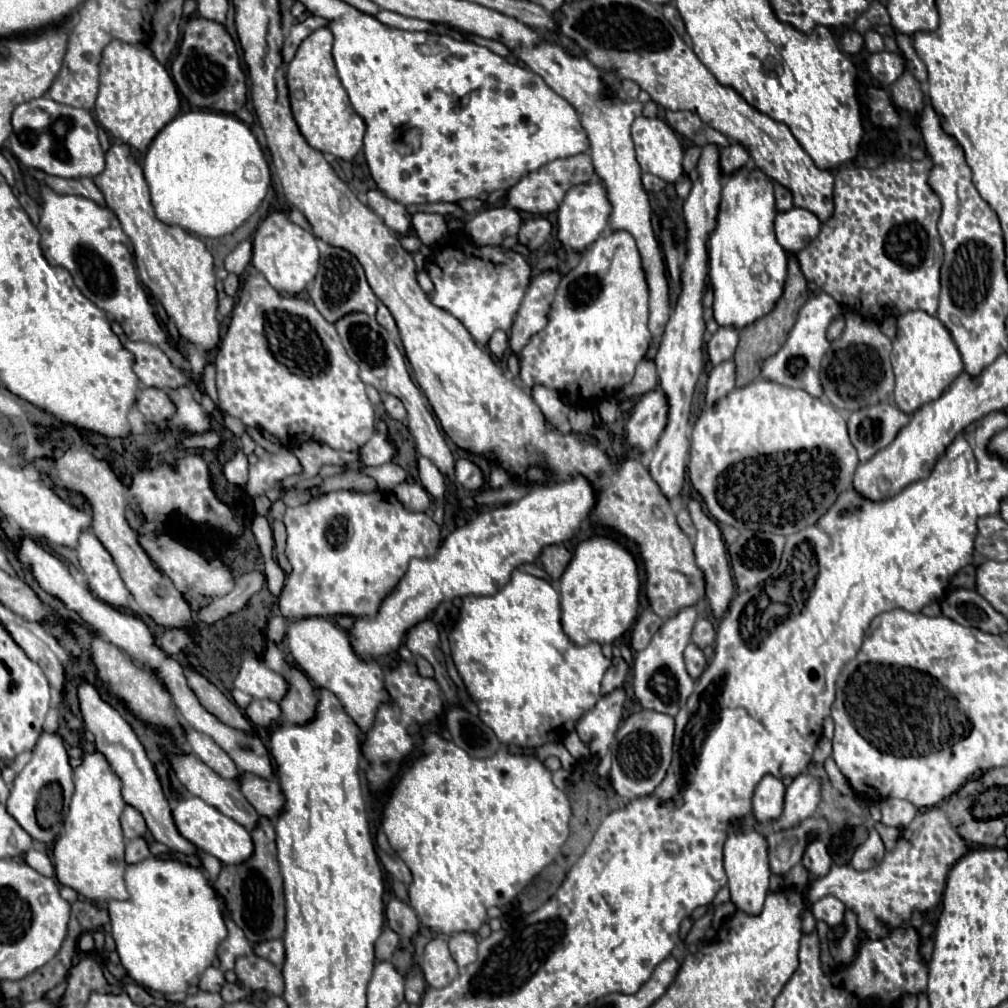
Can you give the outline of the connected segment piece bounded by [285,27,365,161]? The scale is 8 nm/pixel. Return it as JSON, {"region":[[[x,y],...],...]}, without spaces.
{"region":[[[327,27],[313,31],[299,45],[293,61],[287,65],[287,75],[285,75],[289,87],[291,111],[301,135],[313,149],[351,161],[363,145],[365,123],[355,113],[347,97],[347,91],[343,89],[337,77],[331,49],[333,49],[333,33]]]}

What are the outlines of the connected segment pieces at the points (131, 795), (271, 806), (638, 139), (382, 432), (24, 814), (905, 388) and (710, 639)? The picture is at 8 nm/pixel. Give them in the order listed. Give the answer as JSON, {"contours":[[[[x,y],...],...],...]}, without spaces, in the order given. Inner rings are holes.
{"contours":[[[[89,683],[79,685],[79,703],[81,703],[85,727],[95,737],[99,753],[105,755],[111,771],[121,779],[121,795],[123,795],[125,803],[139,809],[139,813],[145,817],[145,823],[147,823],[151,835],[155,837],[155,841],[167,845],[171,851],[177,851],[183,855],[197,855],[199,849],[177,831],[173,815],[171,815],[171,807],[169,807],[163,787],[157,779],[157,773],[155,773],[151,761],[147,759],[143,745],[139,743],[133,729],[127,725],[127,721],[121,717],[121,713],[117,709],[113,709],[109,703],[105,703],[101,699],[101,695],[97,693],[97,689]]],[[[251,773],[241,775],[241,793],[245,799],[257,809],[259,815],[267,817],[271,823],[275,823],[277,815],[281,813],[281,807],[285,807],[285,797],[281,795],[279,781],[267,781],[261,777],[255,777]]],[[[637,117],[631,125],[631,135],[635,141],[637,161],[645,173],[657,175],[667,183],[677,183],[683,179],[682,161],[684,148],[677,133],[663,121],[663,119],[649,119],[649,117]]],[[[379,423],[379,425],[377,425],[375,435],[371,437],[371,441],[367,441],[367,443],[361,447],[359,453],[361,453],[361,463],[363,463],[363,465],[371,465],[371,467],[383,465],[383,463],[387,463],[389,459],[393,459],[393,455],[395,455],[397,451],[395,451],[395,447],[393,447],[391,441],[389,441],[387,425],[385,425],[385,423]]],[[[43,731],[35,749],[33,749],[33,757],[31,761],[25,765],[25,769],[15,777],[15,785],[11,789],[11,795],[7,799],[7,811],[17,819],[17,823],[37,841],[45,841],[51,839],[55,833],[53,829],[41,829],[39,823],[37,823],[37,813],[35,813],[35,807],[37,807],[37,799],[39,799],[39,791],[51,783],[59,783],[61,785],[61,793],[63,793],[63,799],[71,799],[73,795],[73,775],[71,775],[71,765],[69,765],[69,755],[67,755],[67,749],[65,749],[65,743],[63,743],[63,737],[59,733],[47,733]]],[[[909,311],[897,317],[897,337],[893,339],[891,363],[895,371],[895,403],[905,415],[913,415],[919,407],[939,399],[943,391],[953,383],[957,375],[963,373],[961,355],[937,317],[923,311]]],[[[705,617],[697,619],[695,627],[693,627],[693,643],[699,647],[699,649],[705,649],[707,645],[713,645],[715,643],[715,627],[711,621],[707,621]]]]}

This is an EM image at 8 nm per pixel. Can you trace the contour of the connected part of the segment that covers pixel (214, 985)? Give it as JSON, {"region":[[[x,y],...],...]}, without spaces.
{"region":[[[209,967],[205,969],[205,973],[201,975],[201,981],[199,981],[199,989],[201,991],[211,991],[211,993],[217,993],[221,991],[221,987],[225,985],[225,977],[219,969],[215,967]]]}

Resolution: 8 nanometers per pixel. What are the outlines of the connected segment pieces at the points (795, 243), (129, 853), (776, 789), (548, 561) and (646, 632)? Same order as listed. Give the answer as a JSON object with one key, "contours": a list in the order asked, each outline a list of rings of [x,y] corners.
{"contours":[[[[793,207],[791,211],[777,213],[775,217],[777,241],[787,253],[801,251],[809,241],[813,241],[819,235],[819,229],[819,219],[805,209]]],[[[137,837],[137,839],[131,839],[125,847],[125,861],[131,865],[131,863],[139,863],[143,859],[147,859],[151,853],[149,853],[149,847],[145,843],[143,837]]],[[[763,777],[753,795],[753,817],[757,823],[771,823],[783,811],[785,785],[777,777]]],[[[557,545],[557,547],[547,547],[541,555],[541,561],[545,565],[545,571],[551,575],[553,583],[559,581],[559,577],[563,575],[567,563],[571,559],[571,553],[565,549],[565,545]]],[[[645,611],[645,613],[637,619],[637,623],[635,623],[633,631],[631,631],[631,649],[633,649],[633,651],[645,649],[645,647],[649,645],[651,637],[653,637],[653,633],[657,631],[659,625],[661,625],[661,619],[659,619],[655,613]]]]}

